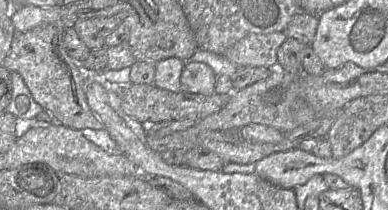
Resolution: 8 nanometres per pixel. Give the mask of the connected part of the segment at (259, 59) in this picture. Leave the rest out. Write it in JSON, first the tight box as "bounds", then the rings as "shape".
{"bounds":[223,32,287,68],"shape":[[[284,32],[249,34],[226,50],[223,57],[238,67],[277,68],[277,50],[287,39]]]}

